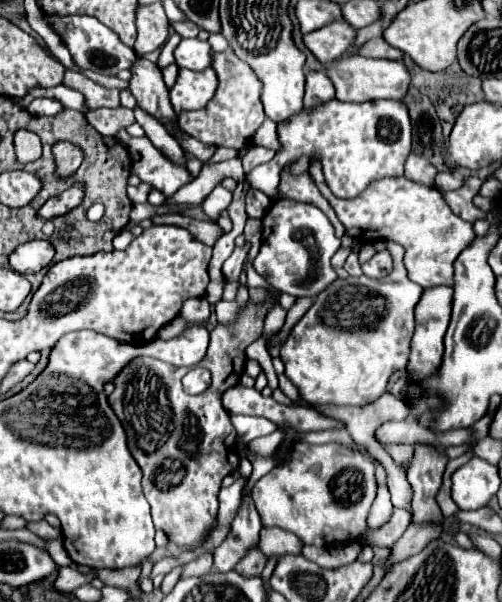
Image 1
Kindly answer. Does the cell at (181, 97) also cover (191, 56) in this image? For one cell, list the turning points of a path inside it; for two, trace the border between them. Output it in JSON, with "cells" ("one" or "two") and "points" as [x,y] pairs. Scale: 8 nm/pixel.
{"cells":"two","points":[[179,68],[187,68],[188,70],[201,72],[211,67]]}

